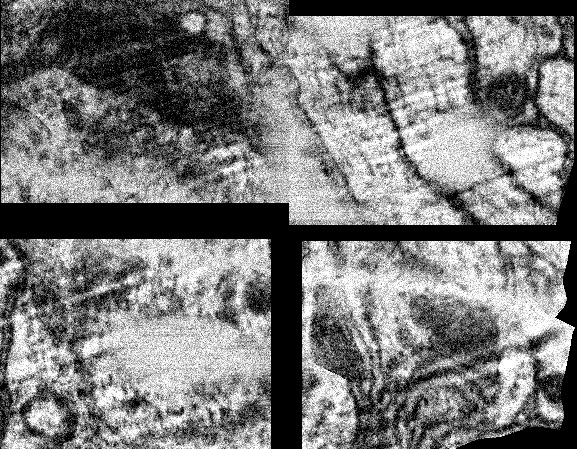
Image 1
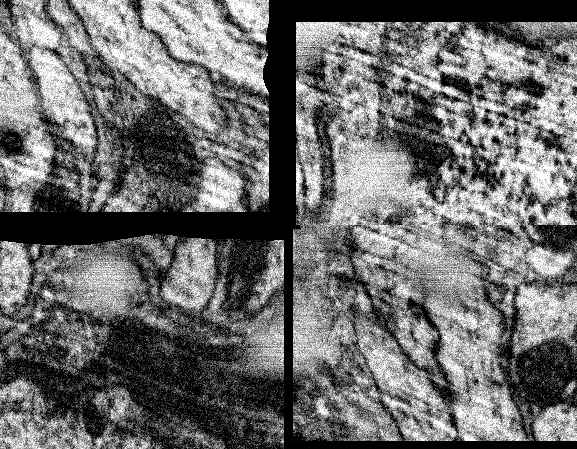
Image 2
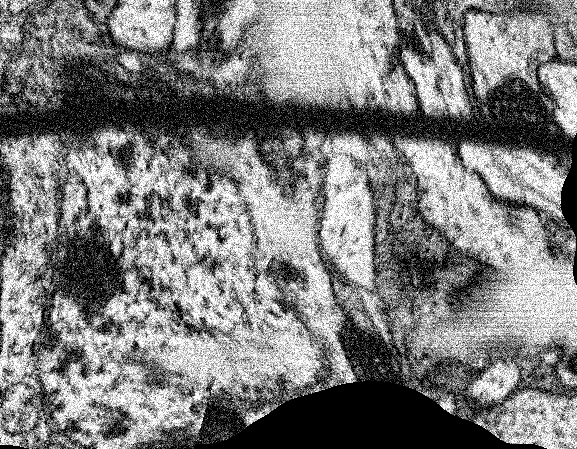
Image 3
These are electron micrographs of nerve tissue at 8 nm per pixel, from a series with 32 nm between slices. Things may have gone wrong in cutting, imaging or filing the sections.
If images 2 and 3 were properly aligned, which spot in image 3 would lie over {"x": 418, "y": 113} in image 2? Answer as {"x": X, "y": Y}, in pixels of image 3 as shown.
{"x": 92, "y": 240}

